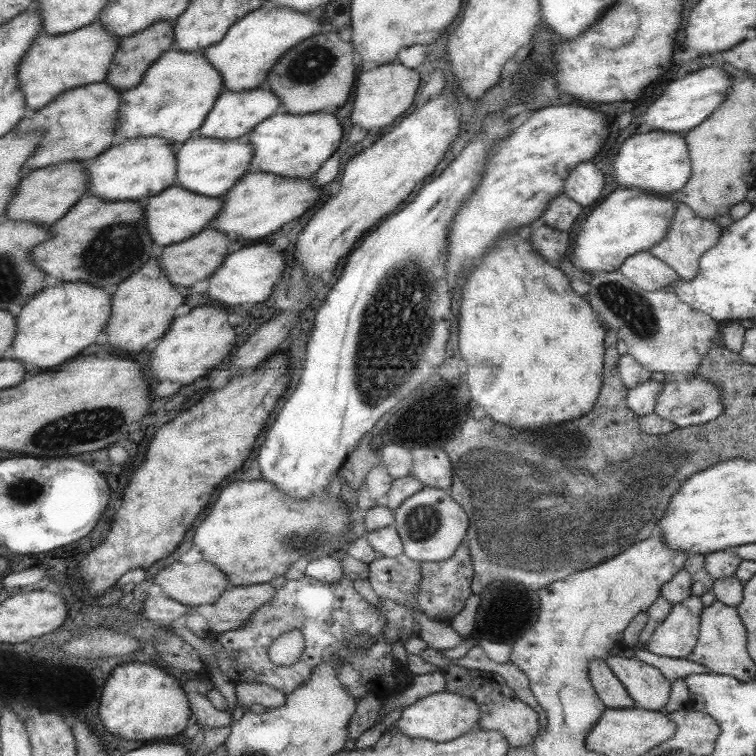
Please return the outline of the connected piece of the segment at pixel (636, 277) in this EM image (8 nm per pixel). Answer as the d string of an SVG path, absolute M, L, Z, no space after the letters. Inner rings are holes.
M650 251L639 252L628 257L619 268L634 285L647 291L660 290L674 284L678 273Z

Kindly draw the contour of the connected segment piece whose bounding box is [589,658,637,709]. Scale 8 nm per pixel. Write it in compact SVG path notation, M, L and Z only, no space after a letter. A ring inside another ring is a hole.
M595 658L589 664L590 682L607 708L634 708L635 700L628 694L624 686L616 679L616 675L604 658Z

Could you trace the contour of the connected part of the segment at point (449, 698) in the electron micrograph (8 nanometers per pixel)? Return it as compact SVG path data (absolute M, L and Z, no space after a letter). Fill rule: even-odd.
M448 691L429 694L410 706L404 707L400 719L394 728L412 738L425 738L434 742L448 742L477 727L481 717L481 708L471 698Z

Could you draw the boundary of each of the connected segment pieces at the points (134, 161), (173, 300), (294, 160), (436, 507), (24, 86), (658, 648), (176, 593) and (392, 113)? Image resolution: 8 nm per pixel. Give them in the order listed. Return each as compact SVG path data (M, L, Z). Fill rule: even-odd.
M139 136L136 138L127 138L122 142L112 144L108 150L105 150L97 157L85 160L83 163L89 174L88 195L106 198L106 200L118 201L145 201L148 197L156 197L169 186L177 182L177 158L175 151L178 146L169 140L159 136Z
M152 256L140 270L131 274L124 284L118 285L118 290L112 296L112 318L106 326L108 344L122 352L142 352L152 340L164 336L172 321L178 306L184 304L185 296L178 291L175 284L165 276L158 256Z
M274 113L270 118L257 124L248 135L248 140L254 149L250 170L290 178L312 179L324 161L338 150L342 136L344 136L344 129L336 114Z
M424 485L395 510L395 525L403 543L403 553L416 561L443 561L450 558L465 541L469 528L468 513L453 498L450 491Z
M100 21L66 34L41 32L28 48L17 74L26 104L37 111L54 102L67 90L106 81L119 48L119 39L108 32Z
M690 595L680 602L672 605L668 616L655 628L650 642L644 647L650 652L670 658L684 658L688 656L699 637L699 626L704 604L698 595Z
M204 560L191 565L175 561L156 574L154 583L159 584L168 597L191 607L214 604L231 586L223 570Z
M397 60L382 66L367 68L358 76L356 83L356 99L352 122L360 124L361 128L391 125L398 116L402 116L410 108L416 90L420 86L420 74L412 68L402 66Z

